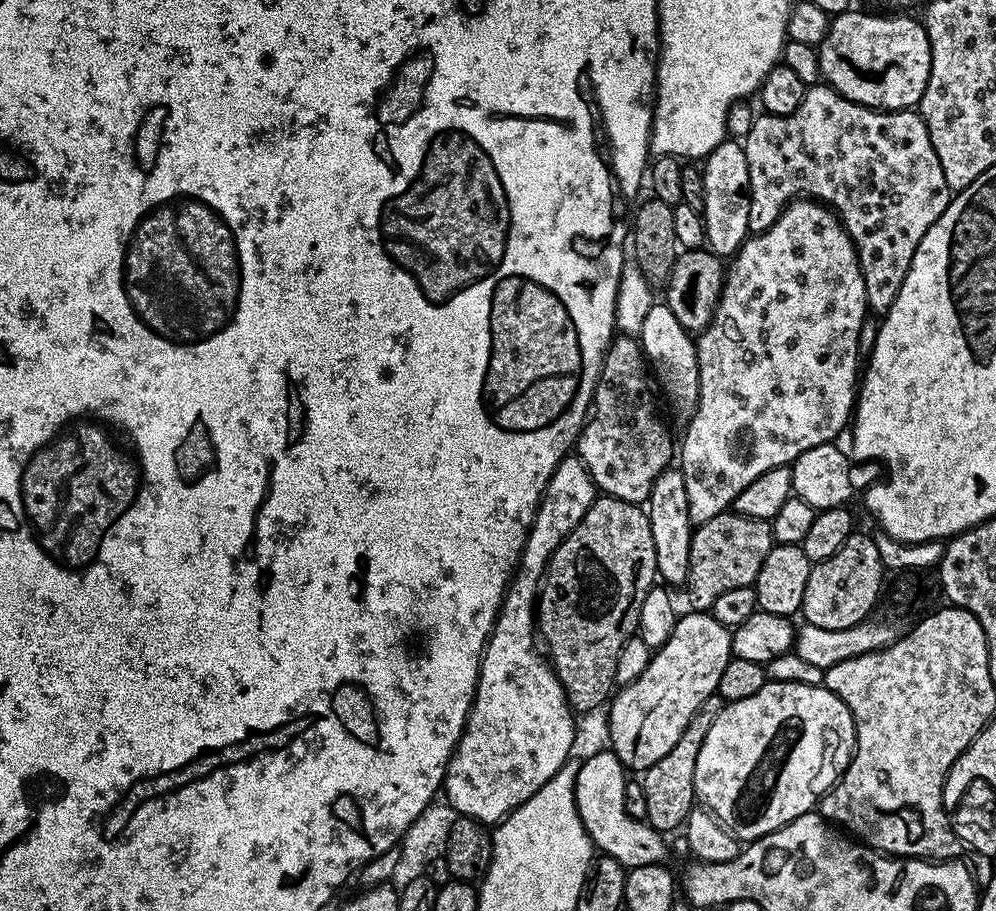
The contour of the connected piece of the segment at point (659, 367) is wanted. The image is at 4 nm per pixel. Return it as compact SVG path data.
M654 302L638 330L638 339L659 387L661 384L684 418L690 418L696 411L697 398L700 397L700 371L693 337L674 317L667 303Z

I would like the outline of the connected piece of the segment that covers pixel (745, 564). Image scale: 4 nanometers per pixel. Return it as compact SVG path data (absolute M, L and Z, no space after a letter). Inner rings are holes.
M735 510L718 514L699 525L692 534L686 585L688 596L692 599L691 607L696 610L711 609L718 594L726 594L726 590L738 590L738 586L755 585L758 570L762 570L762 562L766 562L766 554L770 554L773 546L769 521L743 516Z

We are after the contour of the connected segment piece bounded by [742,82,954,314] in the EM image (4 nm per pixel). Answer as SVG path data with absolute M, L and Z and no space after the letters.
M823 82L805 87L802 106L794 114L760 117L742 136L746 166L750 166L750 226L749 233L766 232L784 213L793 200L811 198L823 202L844 221L860 258L867 286L868 306L873 313L883 314L898 298L902 282L910 270L910 262L930 226L946 210L953 189L942 174L942 162L934 154L926 122L916 110L886 112L850 102Z

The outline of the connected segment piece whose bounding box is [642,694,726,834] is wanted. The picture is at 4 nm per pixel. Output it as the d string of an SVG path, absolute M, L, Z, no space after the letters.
M718 694L706 698L706 702L702 702L702 706L698 706L698 710L690 718L686 730L682 730L682 738L678 738L678 742L674 742L670 754L658 758L658 762L654 762L654 766L650 766L643 772L646 820L657 832L661 834L675 833L687 821L688 815L691 814L697 803L694 762L698 762L698 750L702 750L702 742L706 742L706 734L709 732L710 726L714 726L714 718L718 718L718 714L722 714L725 703L725 700Z

